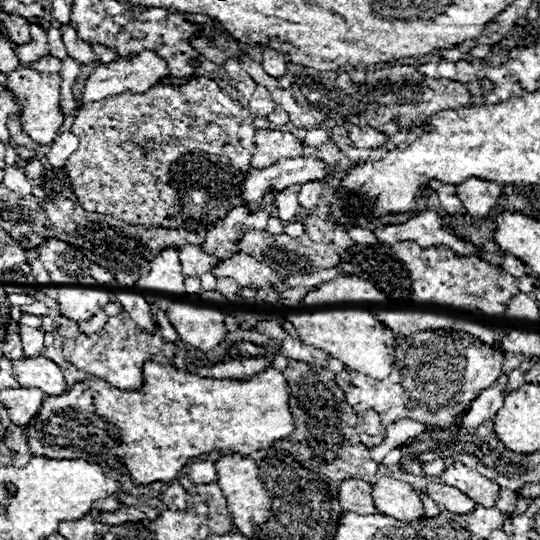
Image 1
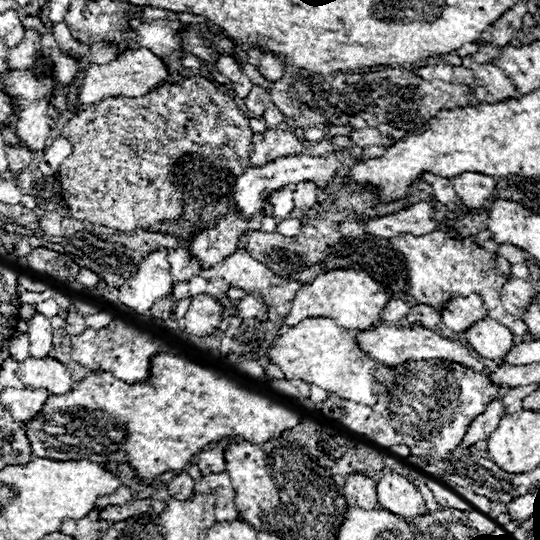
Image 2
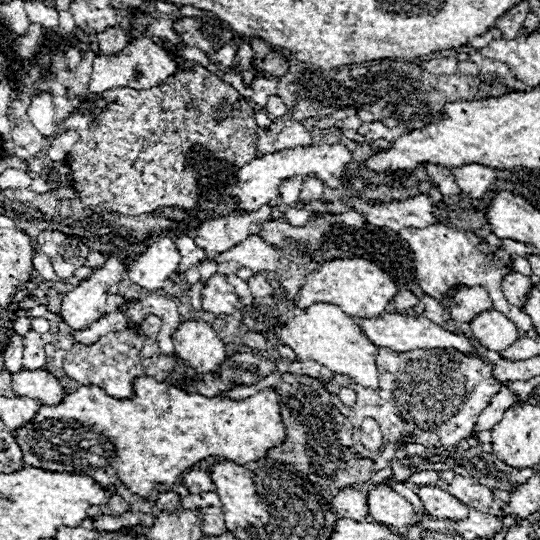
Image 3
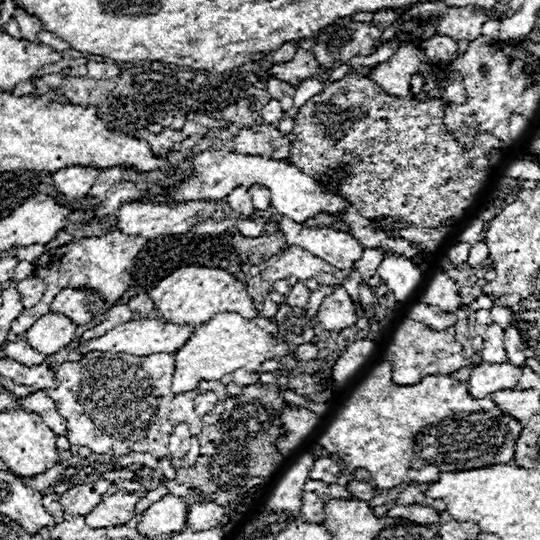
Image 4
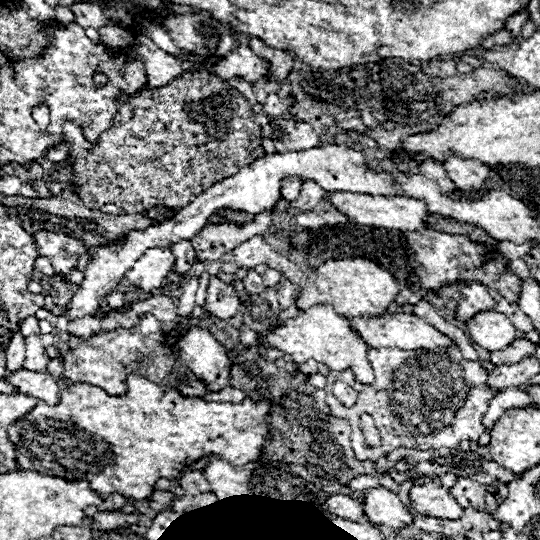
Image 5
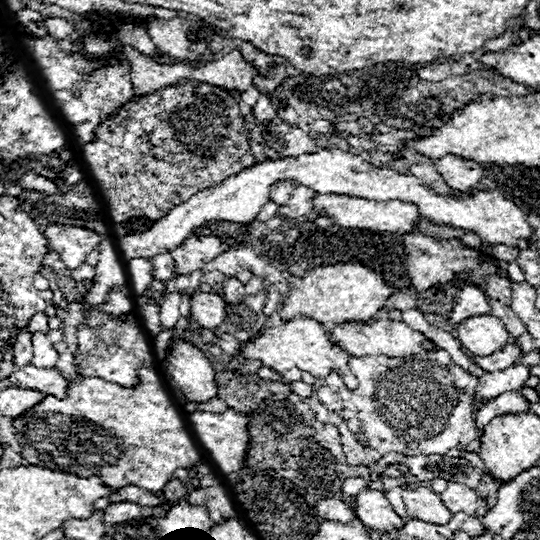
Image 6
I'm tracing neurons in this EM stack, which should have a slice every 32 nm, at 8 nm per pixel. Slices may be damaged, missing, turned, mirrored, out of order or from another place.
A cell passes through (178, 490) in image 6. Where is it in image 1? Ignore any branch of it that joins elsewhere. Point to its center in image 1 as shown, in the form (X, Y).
(176, 497)

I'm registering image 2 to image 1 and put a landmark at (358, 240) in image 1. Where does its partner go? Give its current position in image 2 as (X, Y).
(354, 233)

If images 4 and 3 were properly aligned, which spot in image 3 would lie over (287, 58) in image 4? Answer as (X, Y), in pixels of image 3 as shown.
(258, 53)

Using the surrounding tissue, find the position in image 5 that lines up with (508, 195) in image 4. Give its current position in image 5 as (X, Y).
(10, 210)

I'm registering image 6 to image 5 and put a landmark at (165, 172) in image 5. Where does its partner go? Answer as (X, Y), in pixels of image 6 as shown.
(146, 183)

